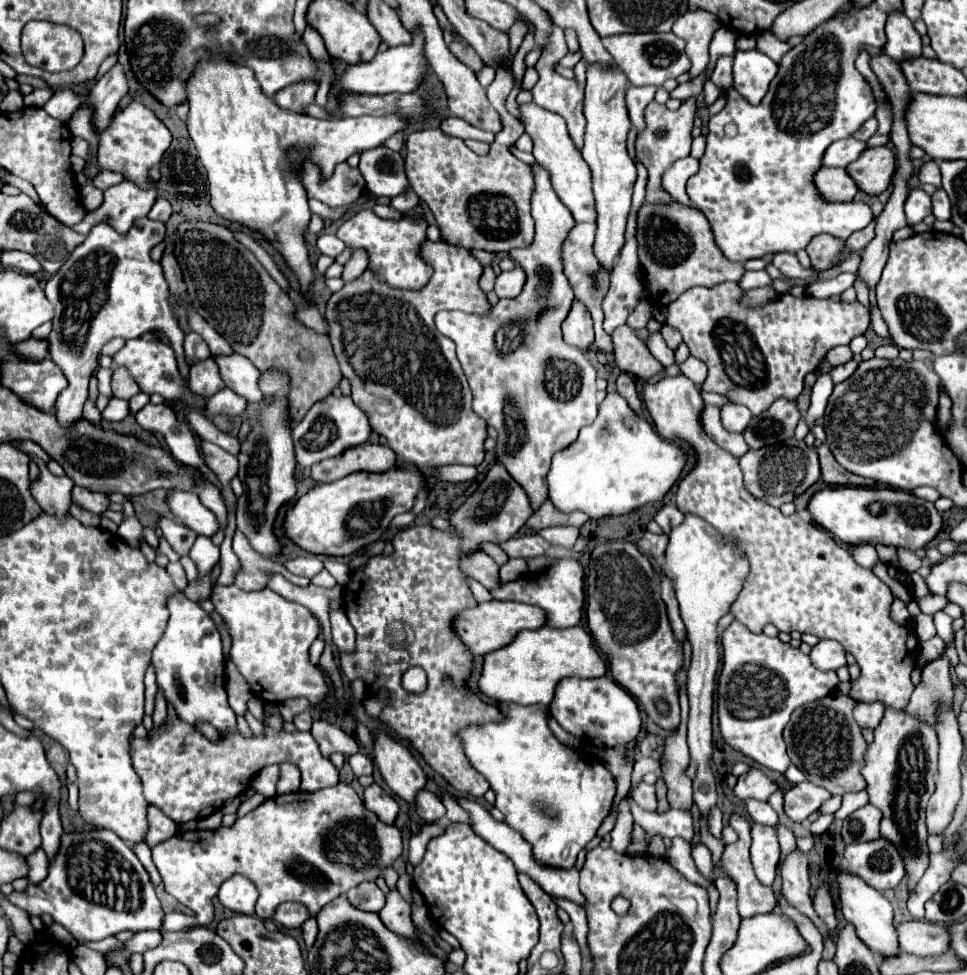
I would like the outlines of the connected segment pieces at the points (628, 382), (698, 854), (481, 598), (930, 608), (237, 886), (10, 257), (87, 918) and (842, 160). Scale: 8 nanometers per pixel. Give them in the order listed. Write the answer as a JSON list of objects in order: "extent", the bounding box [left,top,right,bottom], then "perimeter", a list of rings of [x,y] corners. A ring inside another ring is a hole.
[{"extent":[616,374,642,414],"perimeter":[[[620,374],[616,380],[616,386],[618,386],[618,394],[628,402],[628,406],[632,406],[636,414],[642,414],[642,402],[638,398],[634,380],[628,374]]]},{"extent":[692,842,714,880],"perimeter":[[[698,842],[698,844],[692,848],[692,858],[694,858],[698,870],[700,870],[706,878],[712,880],[712,878],[714,878],[714,876],[712,876],[712,868],[714,868],[714,864],[712,864],[712,852],[708,850],[708,846],[706,846],[704,842]]]},{"extent":[468,577,493,602],"perimeter":[[[472,577],[468,578],[468,585],[478,602],[486,602],[493,600],[489,591]]]},{"extent":[916,596,948,614],"perimeter":[[[926,596],[926,598],[918,598],[916,600],[920,604],[920,610],[926,614],[936,614],[938,610],[942,610],[948,604],[946,596]]]},{"extent":[218,874,258,914],"perimeter":[[[240,874],[228,878],[218,890],[220,904],[238,914],[254,914],[256,898],[258,898],[258,892],[254,884],[248,884],[248,878]]]},{"extent":[2,250,40,274],"perimeter":[[[8,250],[8,252],[2,252],[2,266],[4,268],[14,268],[14,270],[20,270],[24,274],[40,274],[40,264],[38,260],[28,254],[28,252],[20,252],[20,250]]]},{"extent":[4,828,164,942],"perimeter":[[[106,828],[64,834],[56,856],[50,860],[48,876],[38,884],[30,882],[26,892],[12,892],[4,898],[30,916],[50,914],[54,922],[62,924],[78,942],[104,940],[122,930],[160,930],[164,918],[146,868],[124,840]],[[124,870],[132,876],[126,890],[122,888],[120,878]]]},{"extent":[824,138,866,166],"perimeter":[[[848,138],[848,140],[836,140],[832,142],[832,146],[828,146],[828,150],[824,152],[824,166],[848,166],[850,162],[854,162],[862,150],[866,150],[866,142]]]}]

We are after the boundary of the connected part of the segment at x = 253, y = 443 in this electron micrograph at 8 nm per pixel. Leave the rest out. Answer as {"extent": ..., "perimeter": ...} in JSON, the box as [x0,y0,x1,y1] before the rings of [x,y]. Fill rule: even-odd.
{"extent":[236,368,296,556],"perimeter":[[[268,368],[268,372],[260,372],[258,388],[262,392],[262,400],[246,404],[242,414],[250,422],[250,432],[244,436],[238,454],[238,476],[244,486],[244,494],[238,498],[236,522],[238,530],[244,532],[258,554],[272,556],[280,552],[280,544],[272,532],[276,512],[296,494],[296,456],[290,438],[292,420],[288,420],[288,404],[284,404],[284,400],[288,400],[288,376],[284,376],[280,368]]]}

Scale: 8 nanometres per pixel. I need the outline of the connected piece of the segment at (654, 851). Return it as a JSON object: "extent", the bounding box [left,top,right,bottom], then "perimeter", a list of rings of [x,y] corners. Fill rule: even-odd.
{"extent":[648,837,666,858],"perimeter":[[[653,837],[648,847],[648,854],[650,854],[650,856],[654,856],[654,858],[663,858],[665,856],[665,852],[666,847],[661,837]]]}

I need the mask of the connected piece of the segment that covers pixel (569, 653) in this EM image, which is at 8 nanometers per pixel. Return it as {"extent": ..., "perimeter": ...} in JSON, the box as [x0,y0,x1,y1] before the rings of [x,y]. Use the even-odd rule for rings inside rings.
{"extent":[478,626,608,706],"perimeter":[[[542,626],[538,630],[524,630],[518,632],[516,638],[506,644],[504,648],[498,648],[496,652],[488,652],[484,656],[484,664],[482,664],[482,672],[478,678],[478,690],[490,698],[500,702],[514,702],[520,706],[532,706],[532,704],[544,704],[548,706],[552,702],[554,696],[554,688],[556,684],[566,678],[566,676],[578,676],[578,678],[598,678],[604,676],[608,670],[606,660],[600,656],[598,648],[592,644],[592,638],[588,634],[588,630],[584,626],[572,626],[572,628],[550,628],[550,626]]]}

